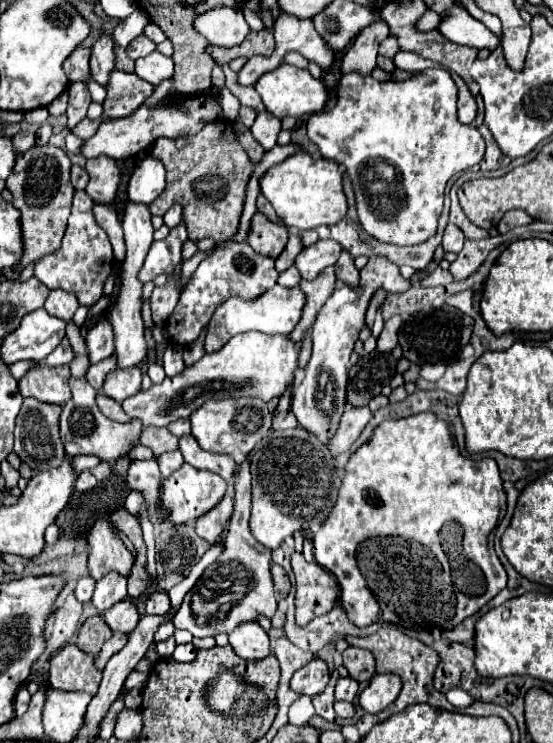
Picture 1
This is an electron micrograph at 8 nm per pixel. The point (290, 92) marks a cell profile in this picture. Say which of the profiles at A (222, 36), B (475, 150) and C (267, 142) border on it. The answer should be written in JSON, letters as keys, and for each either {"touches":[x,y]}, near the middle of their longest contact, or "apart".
{"A":"apart","B":{"touches":[314,113]},"C":{"touches":[272,114]}}

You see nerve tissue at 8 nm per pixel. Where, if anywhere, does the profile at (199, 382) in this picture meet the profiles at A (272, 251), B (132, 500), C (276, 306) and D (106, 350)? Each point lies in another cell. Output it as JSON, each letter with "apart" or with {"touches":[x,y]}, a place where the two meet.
{"A":"apart","B":"apart","C":{"touches":[244,332]},"D":"apart"}

